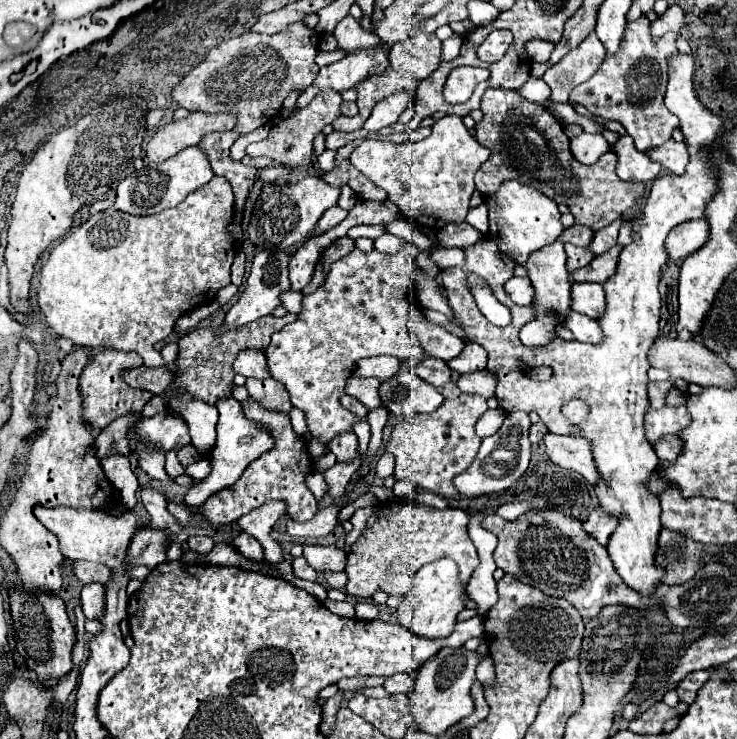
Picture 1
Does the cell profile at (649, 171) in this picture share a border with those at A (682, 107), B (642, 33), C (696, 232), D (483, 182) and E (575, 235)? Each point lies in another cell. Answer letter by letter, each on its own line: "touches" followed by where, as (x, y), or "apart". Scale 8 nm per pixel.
A: apart
B: touches (634, 145)
C: apart
D: touches (618, 175)
E: apart

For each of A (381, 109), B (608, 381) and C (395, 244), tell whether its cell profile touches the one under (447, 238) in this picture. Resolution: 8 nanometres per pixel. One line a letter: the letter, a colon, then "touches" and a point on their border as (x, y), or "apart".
A: apart
B: touches (474, 243)
C: apart

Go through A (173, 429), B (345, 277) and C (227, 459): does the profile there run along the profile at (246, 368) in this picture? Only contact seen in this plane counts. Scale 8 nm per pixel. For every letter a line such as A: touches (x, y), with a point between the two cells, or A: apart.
A: apart
B: touches (265, 363)
C: apart

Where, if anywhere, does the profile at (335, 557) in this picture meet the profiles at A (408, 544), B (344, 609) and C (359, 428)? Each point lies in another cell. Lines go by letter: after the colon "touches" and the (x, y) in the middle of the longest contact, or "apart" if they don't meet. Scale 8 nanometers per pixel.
A: touches (345, 561)
B: apart
C: apart

